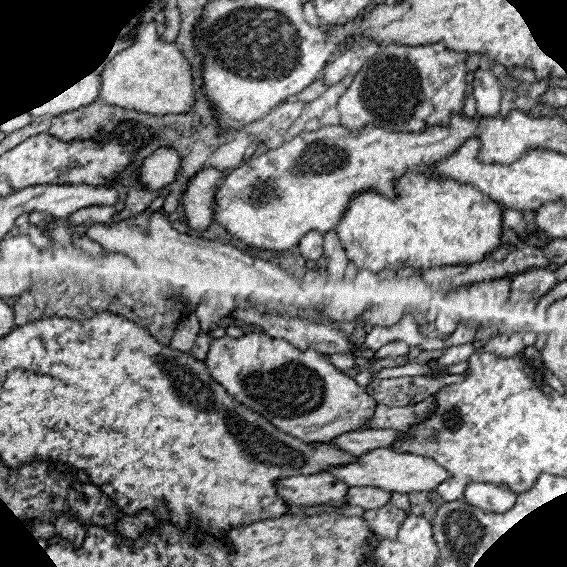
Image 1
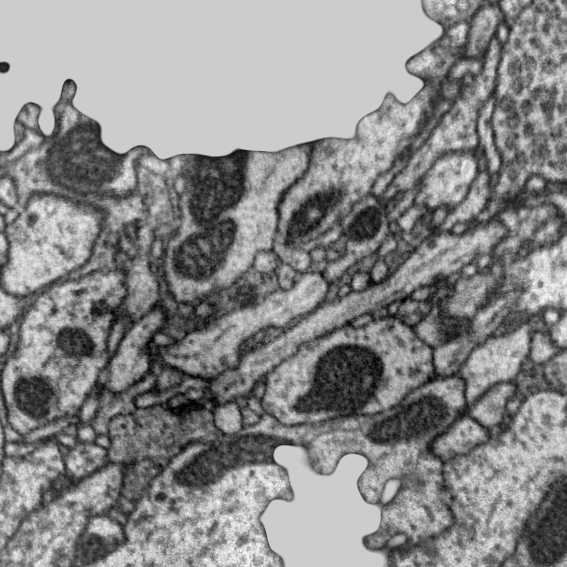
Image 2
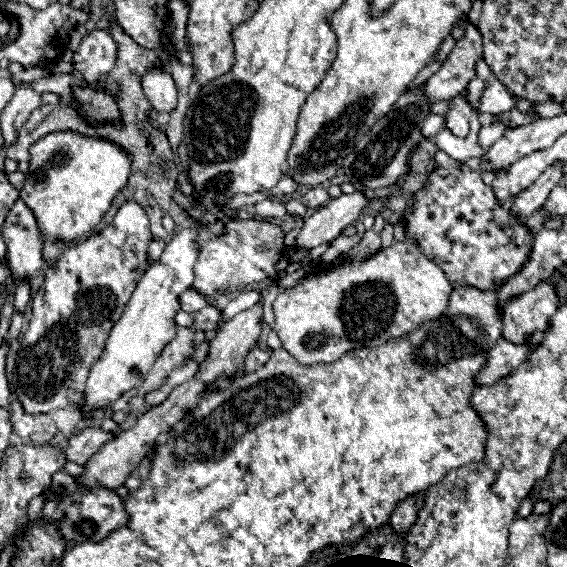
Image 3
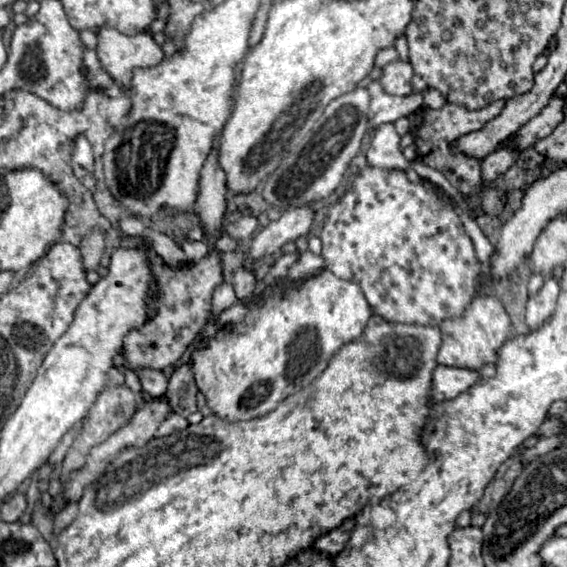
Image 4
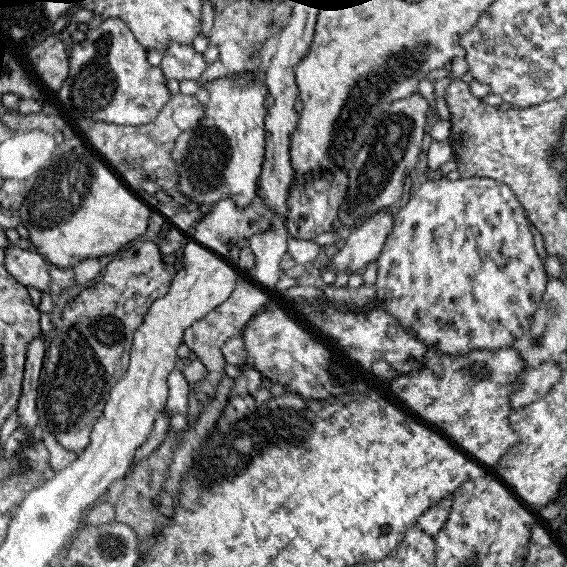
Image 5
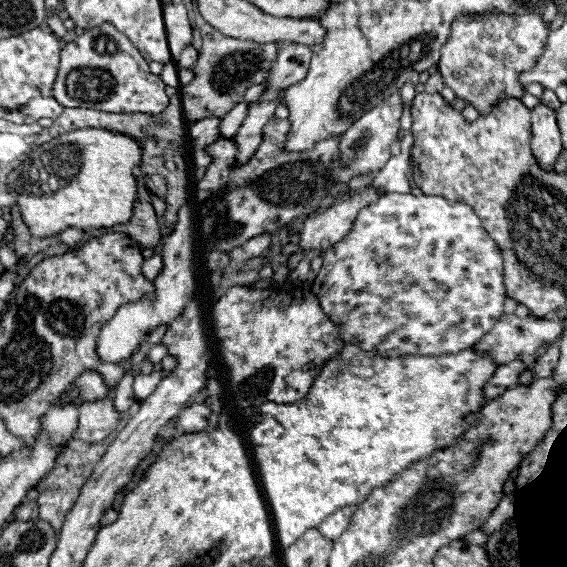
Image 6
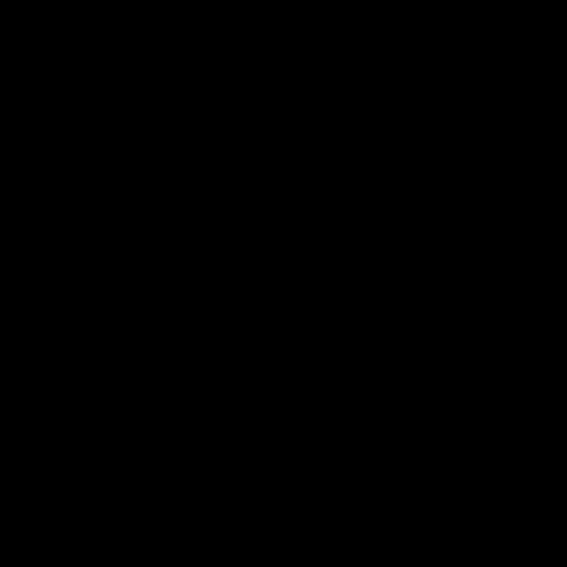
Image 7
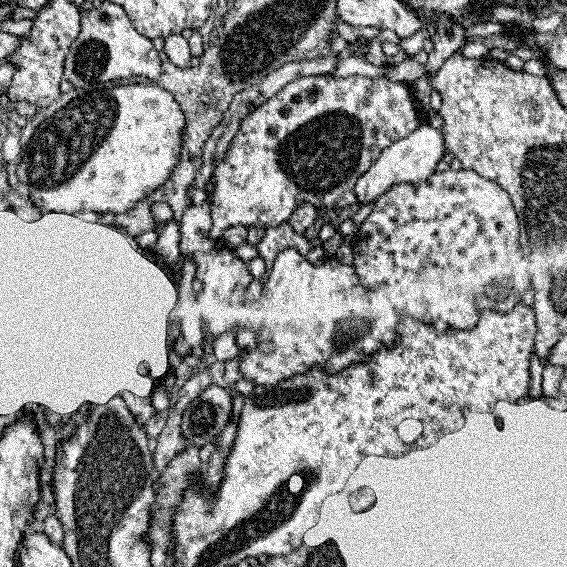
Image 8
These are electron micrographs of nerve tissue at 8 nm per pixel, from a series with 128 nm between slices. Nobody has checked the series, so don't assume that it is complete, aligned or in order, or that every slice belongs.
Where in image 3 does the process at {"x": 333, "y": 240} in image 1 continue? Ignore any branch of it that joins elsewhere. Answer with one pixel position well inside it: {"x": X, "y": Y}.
{"x": 317, "y": 197}

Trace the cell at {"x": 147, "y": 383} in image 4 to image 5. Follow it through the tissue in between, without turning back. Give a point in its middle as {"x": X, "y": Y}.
{"x": 233, "y": 353}

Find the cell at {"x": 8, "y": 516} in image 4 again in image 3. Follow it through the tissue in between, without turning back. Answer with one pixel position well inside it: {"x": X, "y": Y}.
{"x": 84, "y": 445}

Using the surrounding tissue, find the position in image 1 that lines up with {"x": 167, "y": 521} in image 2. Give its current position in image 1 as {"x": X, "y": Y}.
{"x": 47, "y": 354}

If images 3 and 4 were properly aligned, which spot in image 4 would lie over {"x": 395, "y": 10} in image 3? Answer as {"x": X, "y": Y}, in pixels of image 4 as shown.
{"x": 315, "y": 36}

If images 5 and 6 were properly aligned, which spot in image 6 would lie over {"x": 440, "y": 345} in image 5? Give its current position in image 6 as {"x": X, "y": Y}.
{"x": 368, "y": 342}

